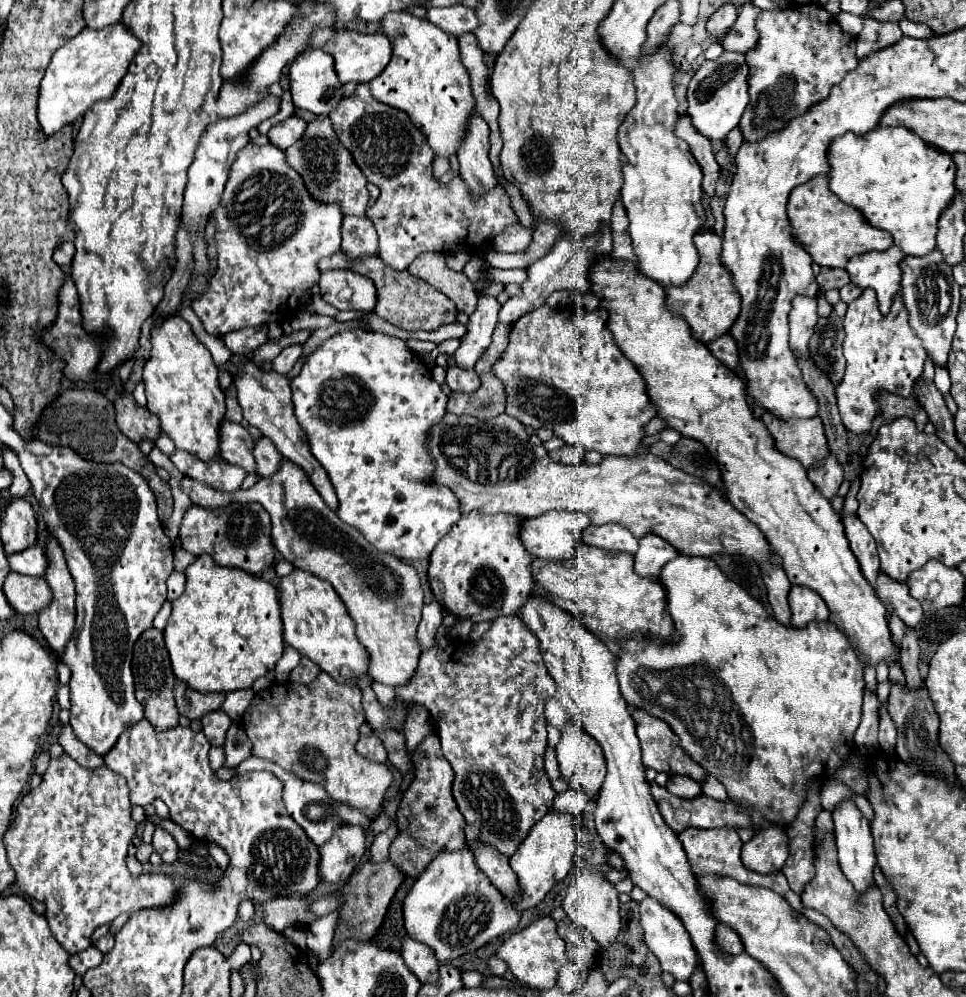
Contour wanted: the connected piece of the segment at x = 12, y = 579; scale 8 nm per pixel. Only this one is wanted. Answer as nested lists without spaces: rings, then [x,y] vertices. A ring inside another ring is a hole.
[[[11,571],[3,589],[13,609],[23,615],[35,615],[43,611],[53,599],[53,593],[43,577],[25,577]]]

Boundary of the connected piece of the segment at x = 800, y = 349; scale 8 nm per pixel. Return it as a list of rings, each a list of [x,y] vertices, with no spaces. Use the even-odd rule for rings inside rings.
[[[795,297],[789,313],[789,347],[801,359],[811,359],[807,347],[817,323],[817,301],[815,297]]]

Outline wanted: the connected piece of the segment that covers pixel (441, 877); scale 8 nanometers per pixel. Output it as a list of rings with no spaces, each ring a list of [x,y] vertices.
[[[465,845],[461,851],[455,851],[455,853],[441,851],[441,855],[437,855],[433,859],[433,863],[429,863],[429,867],[417,877],[417,881],[409,889],[407,897],[403,899],[403,919],[405,919],[407,935],[411,939],[421,941],[427,947],[431,947],[437,961],[443,963],[443,961],[453,961],[457,957],[463,957],[471,951],[477,951],[477,949],[485,947],[489,941],[497,939],[499,935],[515,929],[521,915],[515,909],[511,911],[509,905],[505,905],[505,899],[501,897],[497,887],[491,885],[491,881],[485,877],[485,873],[481,873],[477,869],[473,855],[469,853],[469,847]]]

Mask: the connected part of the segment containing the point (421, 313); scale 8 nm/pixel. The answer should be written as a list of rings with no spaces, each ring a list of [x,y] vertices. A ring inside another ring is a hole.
[[[377,255],[375,257],[363,257],[361,261],[349,263],[351,269],[359,275],[369,277],[377,287],[377,305],[375,313],[389,323],[401,327],[401,329],[427,329],[433,331],[445,323],[457,323],[457,307],[449,297],[439,293],[435,287],[425,283],[423,279],[417,279],[409,271],[397,273],[395,269],[389,269]]]

